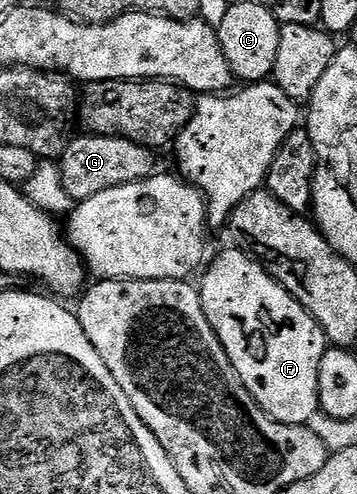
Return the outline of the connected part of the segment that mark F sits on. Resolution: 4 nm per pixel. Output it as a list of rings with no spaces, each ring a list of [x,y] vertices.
[[[243,249],[224,250],[212,263],[207,263],[203,271],[204,283],[199,283],[202,308],[210,328],[218,336],[226,356],[230,356],[242,384],[250,396],[275,422],[287,426],[302,426],[320,410],[318,392],[318,368],[326,349],[324,334],[318,330],[313,318],[308,316],[306,308],[292,298],[291,292],[279,286],[269,276],[268,271],[249,256]]]

